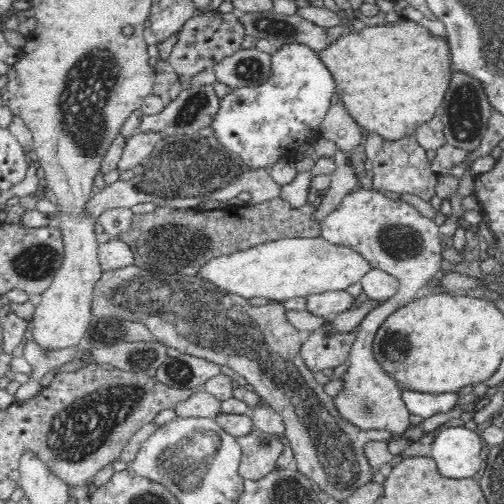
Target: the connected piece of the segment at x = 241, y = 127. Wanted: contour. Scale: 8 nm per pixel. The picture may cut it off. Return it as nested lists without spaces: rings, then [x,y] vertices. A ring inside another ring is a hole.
[[[286,44],[271,55],[271,78],[255,87],[233,88],[219,100],[218,112],[211,122],[213,137],[225,149],[236,154],[250,168],[264,168],[270,171],[278,164],[280,156],[294,158],[296,148],[314,143],[320,138],[320,124],[330,110],[330,98],[338,92],[332,73],[324,66],[320,55],[304,44]]]

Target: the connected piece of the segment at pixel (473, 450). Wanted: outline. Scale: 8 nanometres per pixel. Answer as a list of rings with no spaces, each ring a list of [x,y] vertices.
[[[464,426],[442,428],[434,438],[431,458],[447,478],[474,478],[482,468],[483,438]]]

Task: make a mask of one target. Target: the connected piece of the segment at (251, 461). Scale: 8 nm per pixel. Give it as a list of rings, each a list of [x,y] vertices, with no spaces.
[[[255,429],[238,438],[243,453],[238,473],[242,478],[260,480],[264,478],[278,462],[284,452],[284,444],[278,436],[272,436]]]

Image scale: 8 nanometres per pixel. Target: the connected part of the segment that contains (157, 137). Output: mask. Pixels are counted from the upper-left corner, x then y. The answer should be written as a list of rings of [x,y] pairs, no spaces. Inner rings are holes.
[[[154,131],[134,132],[131,137],[126,139],[117,169],[122,172],[133,169],[137,164],[144,164],[152,150],[154,150],[156,142],[160,142],[165,137],[164,134]]]

